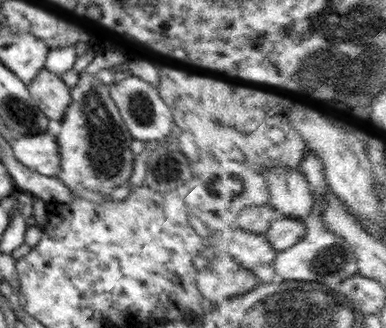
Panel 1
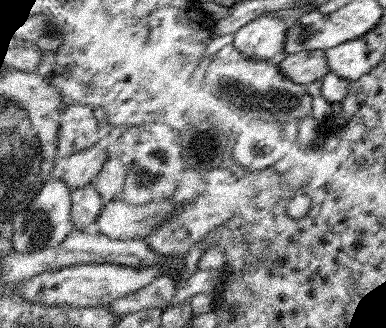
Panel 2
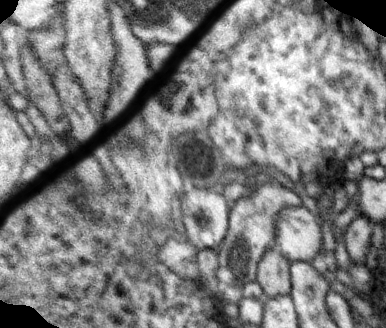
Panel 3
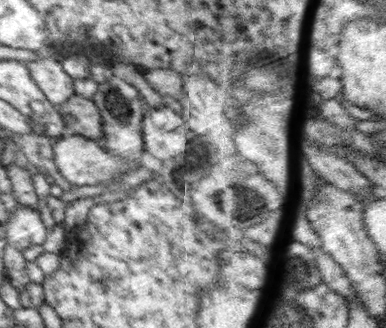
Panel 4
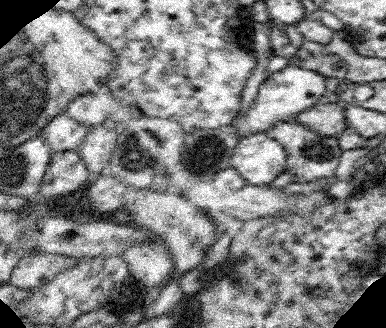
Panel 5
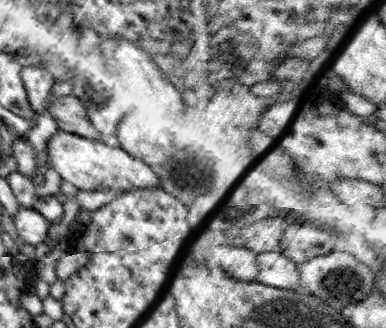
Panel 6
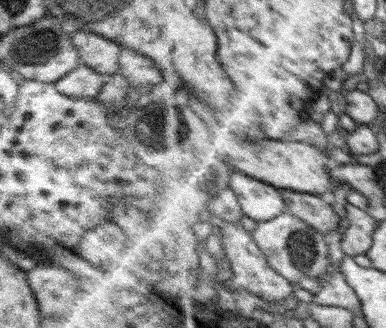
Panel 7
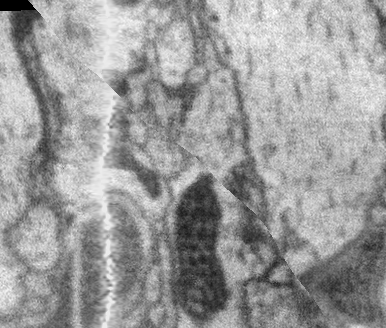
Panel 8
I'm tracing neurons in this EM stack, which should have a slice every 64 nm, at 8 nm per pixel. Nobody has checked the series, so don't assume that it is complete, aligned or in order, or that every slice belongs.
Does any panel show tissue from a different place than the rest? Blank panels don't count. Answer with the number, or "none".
8

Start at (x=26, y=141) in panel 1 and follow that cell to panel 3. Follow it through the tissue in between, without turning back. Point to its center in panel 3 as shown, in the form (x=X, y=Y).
(x=297, y=236)

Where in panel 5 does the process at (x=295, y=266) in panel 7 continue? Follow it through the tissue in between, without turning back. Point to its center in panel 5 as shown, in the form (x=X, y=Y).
(x=310, y=157)

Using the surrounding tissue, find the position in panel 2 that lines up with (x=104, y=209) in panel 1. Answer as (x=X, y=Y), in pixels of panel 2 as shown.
(x=181, y=66)

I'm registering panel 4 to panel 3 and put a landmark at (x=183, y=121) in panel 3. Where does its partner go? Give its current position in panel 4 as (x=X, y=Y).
(x=214, y=183)

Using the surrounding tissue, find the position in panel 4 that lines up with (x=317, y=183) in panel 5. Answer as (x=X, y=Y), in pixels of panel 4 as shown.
(x=135, y=76)

